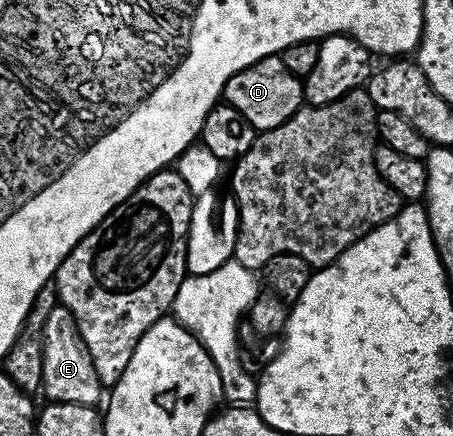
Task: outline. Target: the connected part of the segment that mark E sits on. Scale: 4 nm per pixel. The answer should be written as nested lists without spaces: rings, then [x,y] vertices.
[[[63,306],[50,307],[46,312],[49,313],[43,316],[43,392],[49,395],[50,401],[58,404],[100,405],[103,385],[99,374],[95,374],[91,354],[85,349],[76,318]]]

